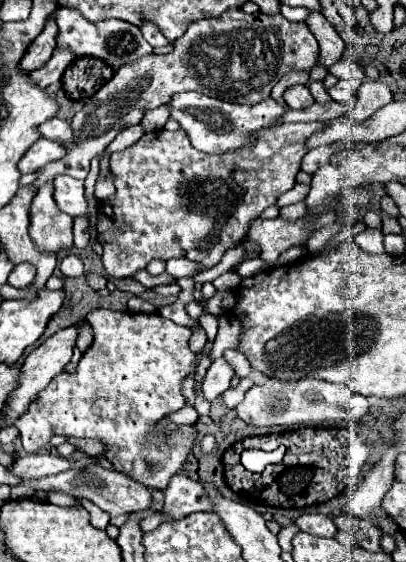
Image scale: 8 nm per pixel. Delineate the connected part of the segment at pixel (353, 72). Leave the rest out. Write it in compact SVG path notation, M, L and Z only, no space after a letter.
M340 60L336 64L332 64L328 68L330 74L334 74L336 78L358 78L358 80L364 80L364 70L356 64L356 62L350 62L350 60Z

